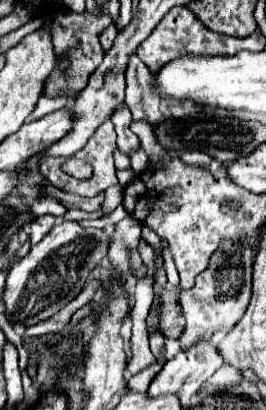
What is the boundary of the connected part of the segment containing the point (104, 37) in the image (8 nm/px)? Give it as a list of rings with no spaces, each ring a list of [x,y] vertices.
[[[111,24],[101,36],[99,36],[99,42],[101,42],[101,46],[103,46],[103,50],[107,52],[111,46],[113,46],[113,42],[115,42],[115,38],[117,38],[117,34],[119,34],[119,30]]]

